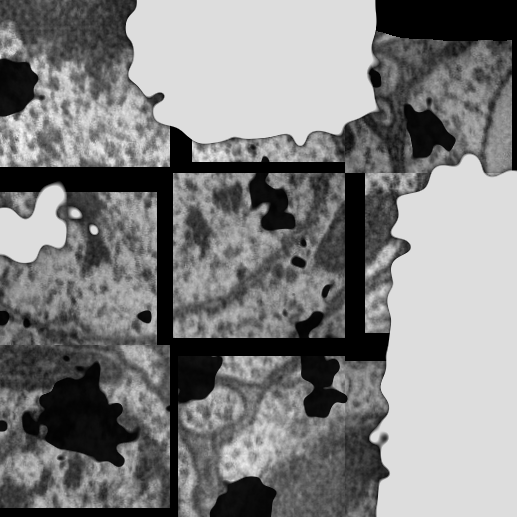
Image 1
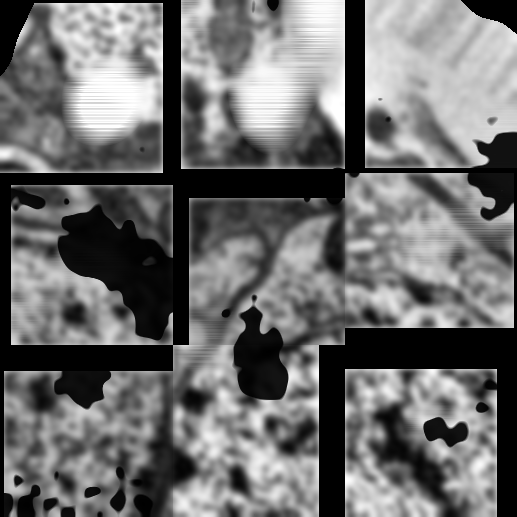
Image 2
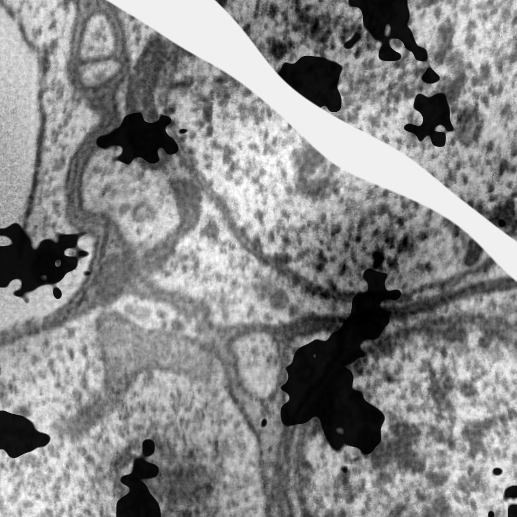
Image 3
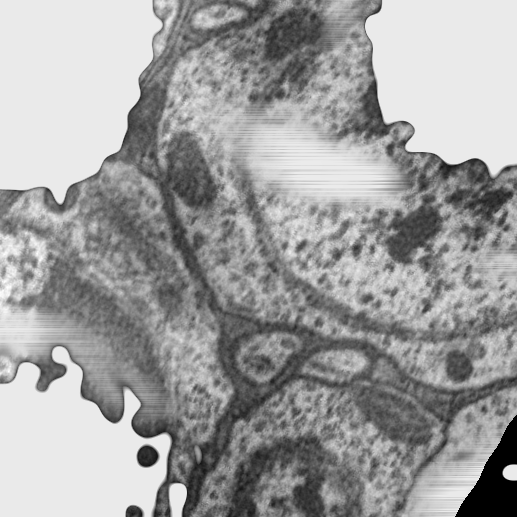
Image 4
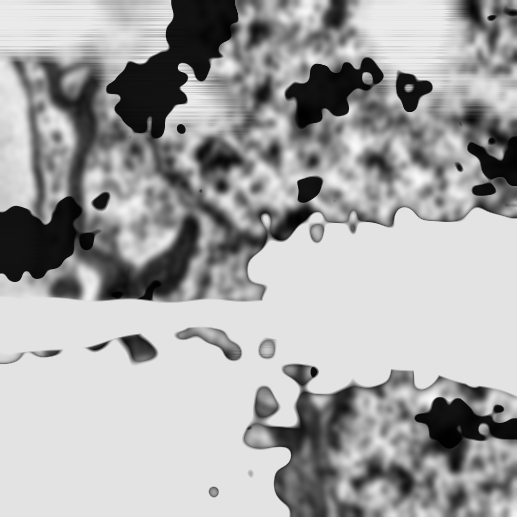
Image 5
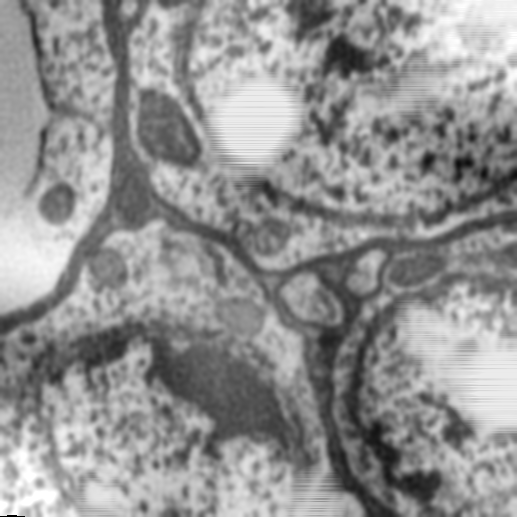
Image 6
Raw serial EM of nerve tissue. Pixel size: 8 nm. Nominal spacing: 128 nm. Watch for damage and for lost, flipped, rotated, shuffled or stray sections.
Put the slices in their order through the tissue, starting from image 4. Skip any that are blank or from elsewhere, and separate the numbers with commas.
4, 1, 6, 3, 5, 2

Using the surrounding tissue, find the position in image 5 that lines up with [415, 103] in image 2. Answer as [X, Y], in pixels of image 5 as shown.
[22, 286]

